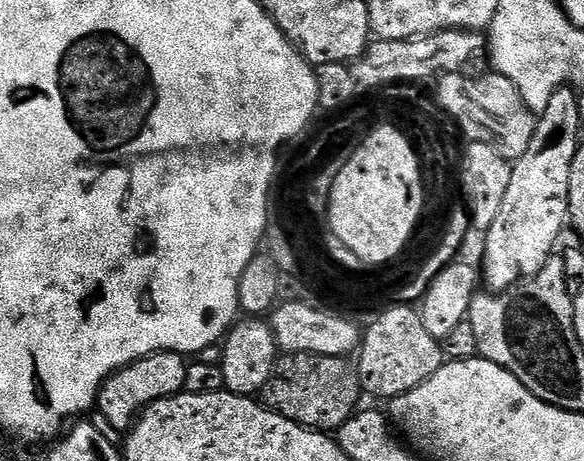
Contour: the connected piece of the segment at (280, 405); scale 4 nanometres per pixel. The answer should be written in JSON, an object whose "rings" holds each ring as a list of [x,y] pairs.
{"rings":[[[284,354],[279,357],[272,377],[264,387],[262,400],[273,412],[282,414],[303,428],[335,433],[357,411],[362,389],[360,375],[343,356]]]}

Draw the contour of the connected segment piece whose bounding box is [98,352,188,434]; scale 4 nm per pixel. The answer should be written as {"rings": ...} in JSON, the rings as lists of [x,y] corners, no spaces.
{"rings":[[[155,352],[146,358],[135,360],[133,364],[127,364],[100,387],[98,412],[104,415],[103,423],[113,433],[127,433],[128,429],[139,420],[140,413],[145,408],[149,408],[162,398],[177,396],[184,391],[187,369],[185,357],[178,352]]]}

